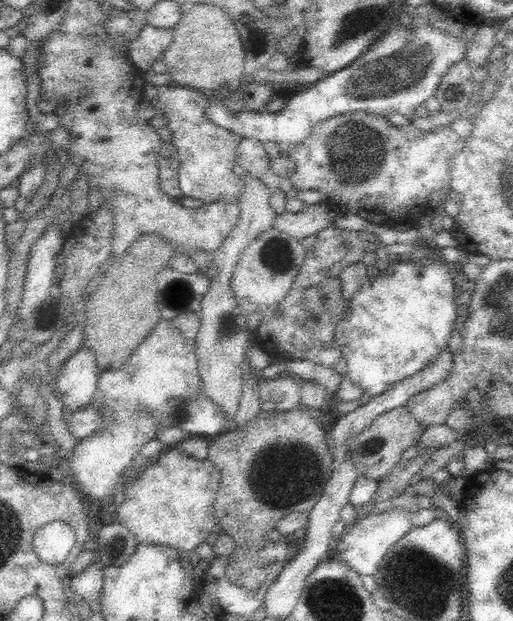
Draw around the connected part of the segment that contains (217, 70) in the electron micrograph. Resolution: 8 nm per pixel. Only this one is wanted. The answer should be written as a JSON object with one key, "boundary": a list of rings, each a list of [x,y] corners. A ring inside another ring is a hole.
{"boundary":[[[199,4],[185,8],[173,31],[169,47],[161,55],[173,84],[207,91],[238,90],[245,66],[245,50],[238,29],[221,8]]]}

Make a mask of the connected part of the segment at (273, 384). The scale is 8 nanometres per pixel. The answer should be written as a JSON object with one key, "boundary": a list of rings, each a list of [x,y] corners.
{"boundary":[[[288,374],[275,379],[262,378],[259,396],[261,408],[266,411],[293,409],[300,404],[299,381]]]}

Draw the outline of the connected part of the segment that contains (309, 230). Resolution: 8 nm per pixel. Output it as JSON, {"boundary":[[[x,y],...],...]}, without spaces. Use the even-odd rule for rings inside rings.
{"boundary":[[[324,202],[306,205],[297,214],[287,211],[282,215],[277,214],[273,227],[300,241],[333,225],[336,219],[337,214]]]}

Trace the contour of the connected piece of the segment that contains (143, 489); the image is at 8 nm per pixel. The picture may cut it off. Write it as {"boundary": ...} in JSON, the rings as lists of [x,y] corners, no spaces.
{"boundary":[[[168,450],[152,466],[140,472],[140,478],[128,484],[126,496],[120,506],[114,507],[114,519],[122,523],[139,544],[168,545],[178,551],[182,557],[189,559],[190,552],[202,544],[213,531],[217,530],[215,519],[215,498],[220,482],[220,471],[208,459],[194,458],[180,450]]]}

